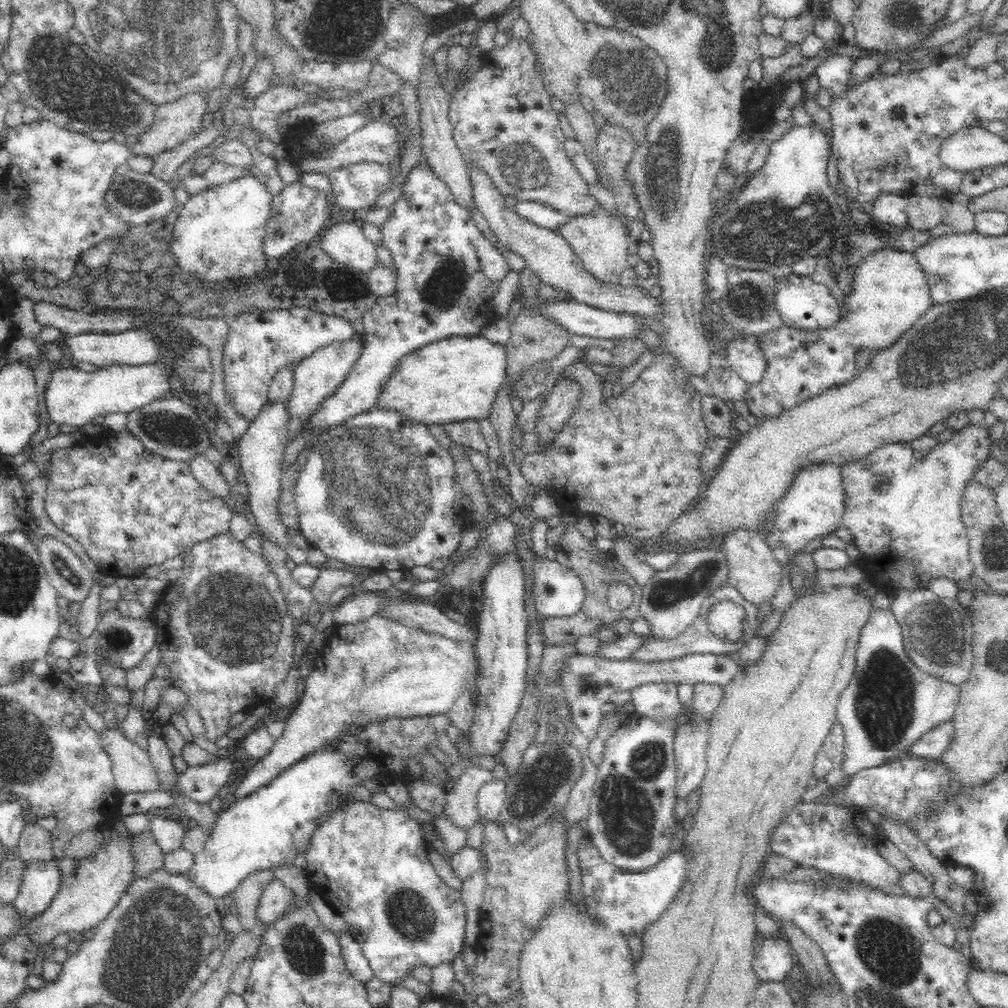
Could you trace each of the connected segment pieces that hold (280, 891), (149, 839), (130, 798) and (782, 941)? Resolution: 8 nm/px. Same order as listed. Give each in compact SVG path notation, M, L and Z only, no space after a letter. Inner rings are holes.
M279 879L270 880L260 895L256 906L256 921L262 929L278 921L290 906L292 890L286 888Z
M148 827L144 832L140 832L140 834L134 836L133 846L135 860L137 861L135 874L137 877L144 877L156 870L162 869L165 855L158 847L152 829Z
M157 790L121 793L119 798L118 815L153 812L155 809L174 806L172 796L168 792Z
M767 937L756 945L753 969L759 982L783 982L790 976L794 966L793 952L786 938Z

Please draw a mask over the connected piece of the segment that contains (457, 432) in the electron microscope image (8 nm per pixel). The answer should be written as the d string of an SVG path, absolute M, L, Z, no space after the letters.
M467 419L449 424L442 424L442 430L449 437L451 444L464 444L470 449L488 455L488 444L482 434L481 420Z

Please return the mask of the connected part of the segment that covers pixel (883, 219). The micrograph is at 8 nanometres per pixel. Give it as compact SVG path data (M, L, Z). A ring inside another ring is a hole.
M896 191L879 192L873 202L871 210L877 227L885 228L888 226L901 227L907 222L907 208L909 200L906 194L902 195Z

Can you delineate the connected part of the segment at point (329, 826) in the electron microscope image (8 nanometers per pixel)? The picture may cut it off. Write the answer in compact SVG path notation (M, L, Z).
M352 797L347 801L337 801L330 806L330 810L320 813L315 820L315 827L311 832L310 844L306 847L306 869L304 871L312 888L321 896L328 905L340 915L346 922L349 933L359 942L364 956L372 967L374 977L386 982L388 985L402 984L406 978L412 976L412 970L419 966L436 966L441 962L452 961L462 952L465 939L466 911L462 903L461 892L448 887L428 860L429 844L424 840L420 828L420 822L412 816L408 816L403 808L382 809L374 803L364 800L355 800Z

